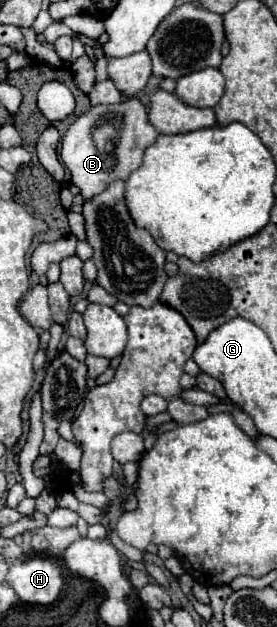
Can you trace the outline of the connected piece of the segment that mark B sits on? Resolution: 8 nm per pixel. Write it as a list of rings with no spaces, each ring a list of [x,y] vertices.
[[[126,98],[120,104],[94,106],[78,116],[60,142],[60,160],[72,174],[84,200],[92,200],[116,178],[126,180],[140,164],[144,150],[156,140],[158,132],[148,122],[146,108],[138,98]]]

